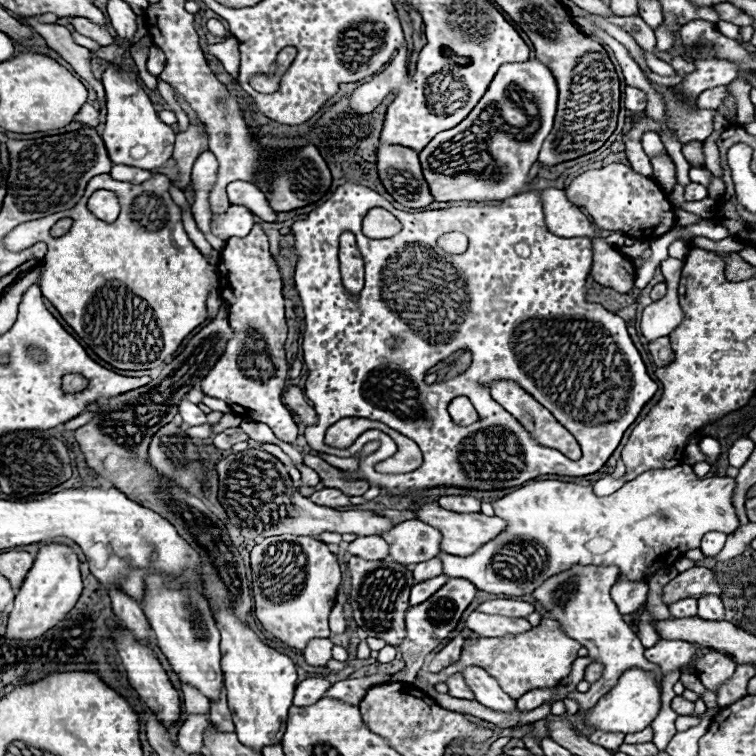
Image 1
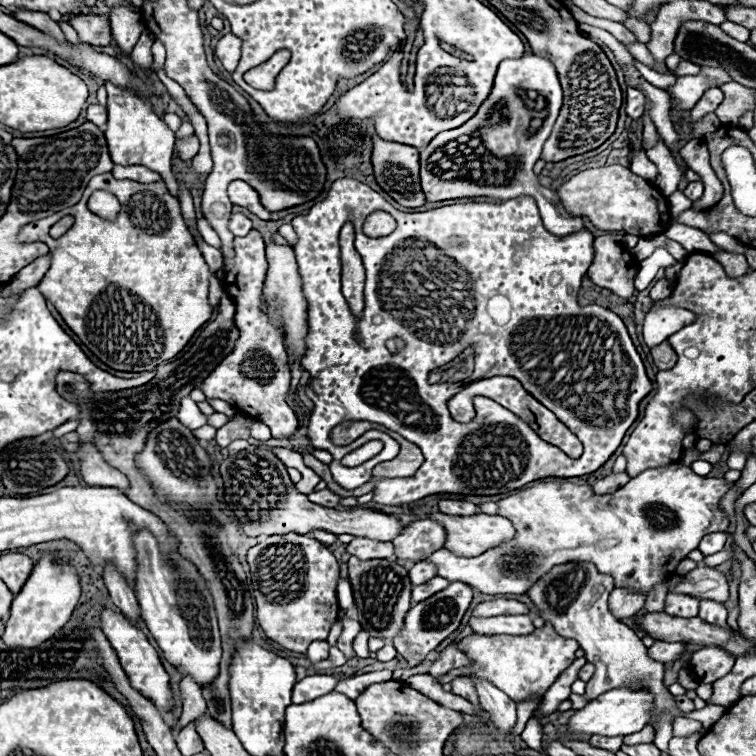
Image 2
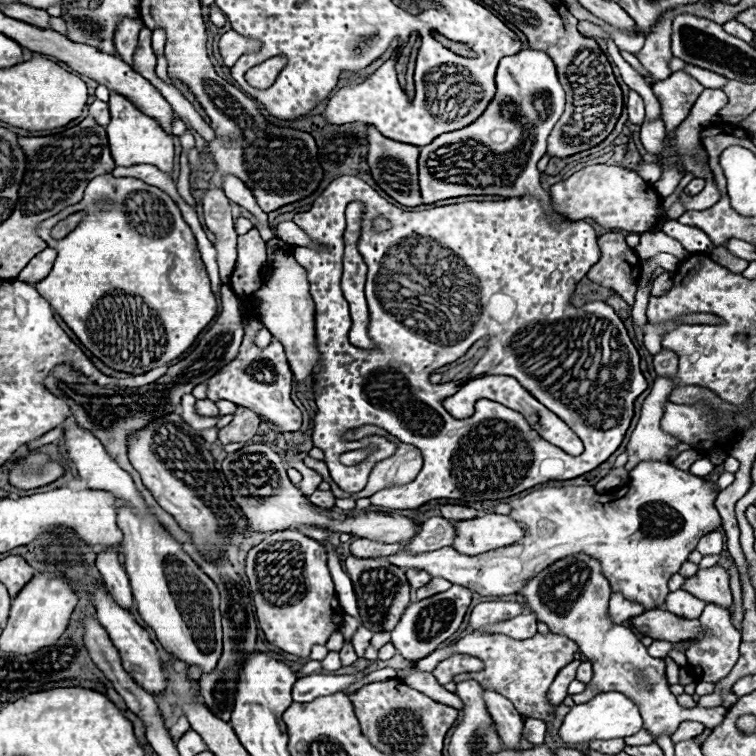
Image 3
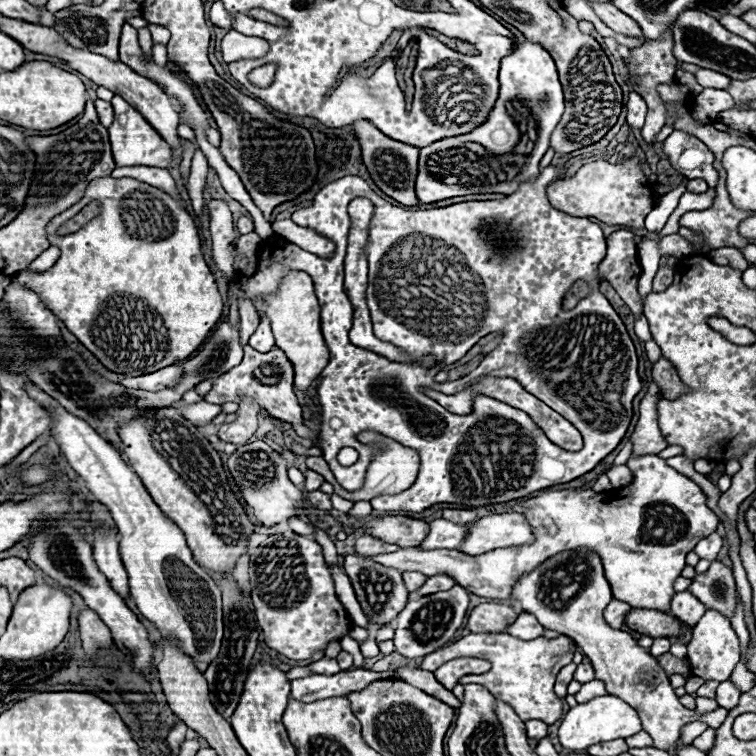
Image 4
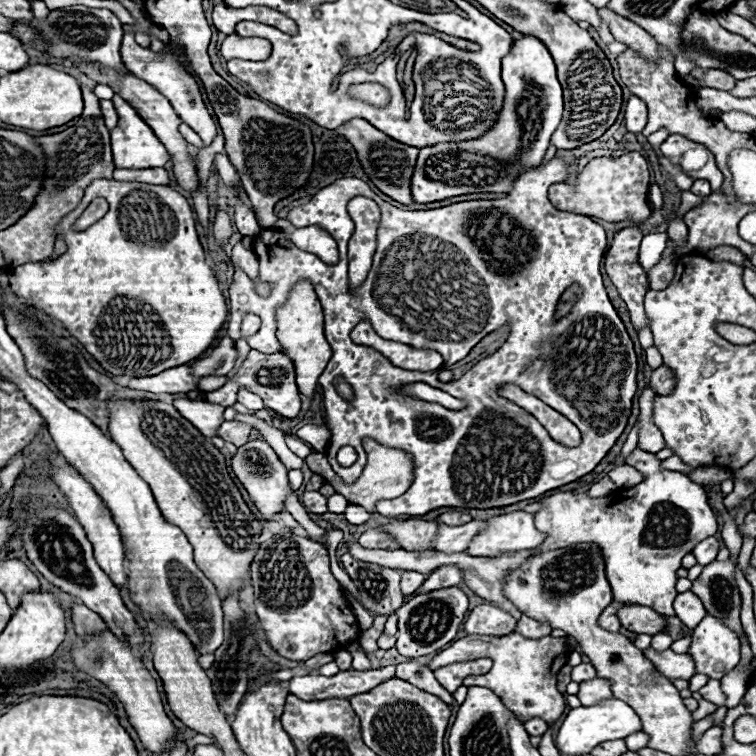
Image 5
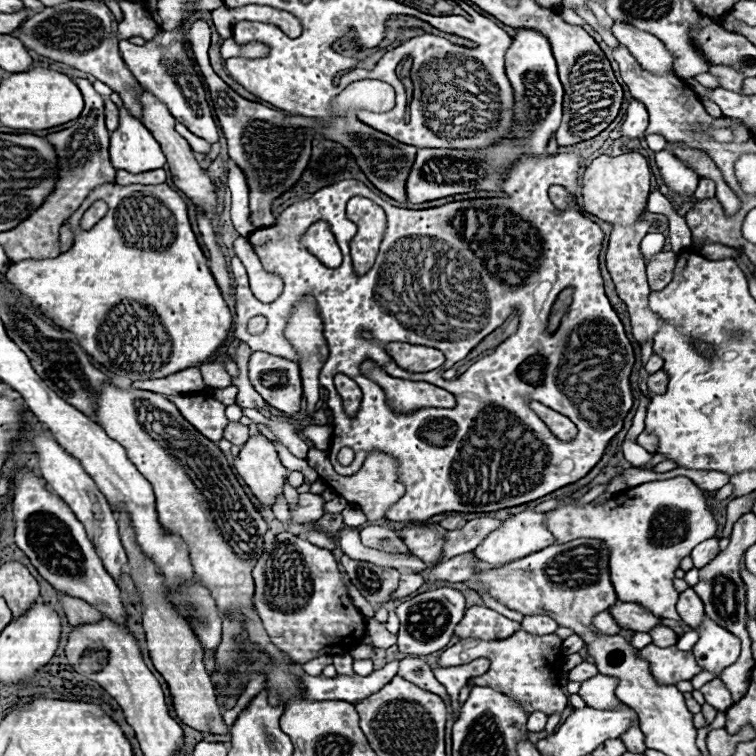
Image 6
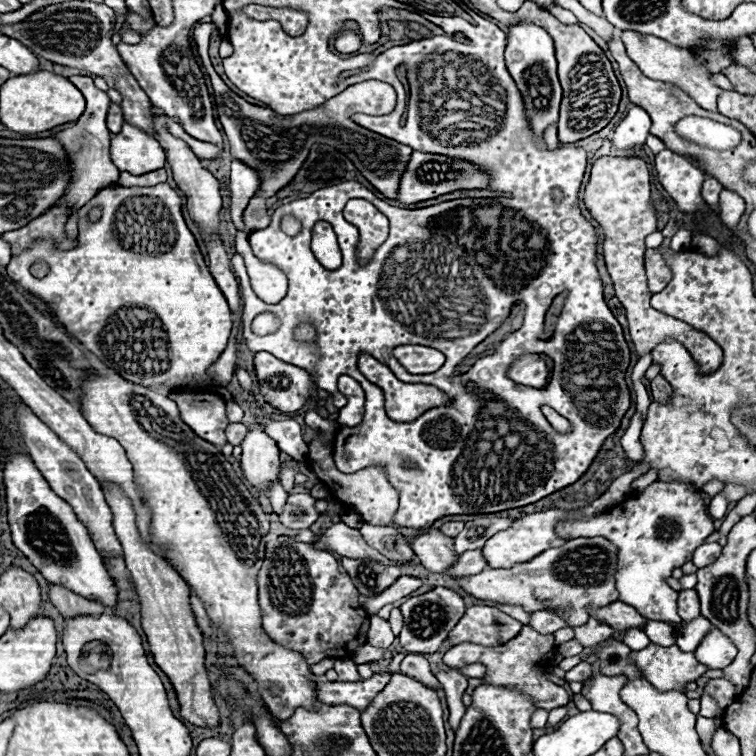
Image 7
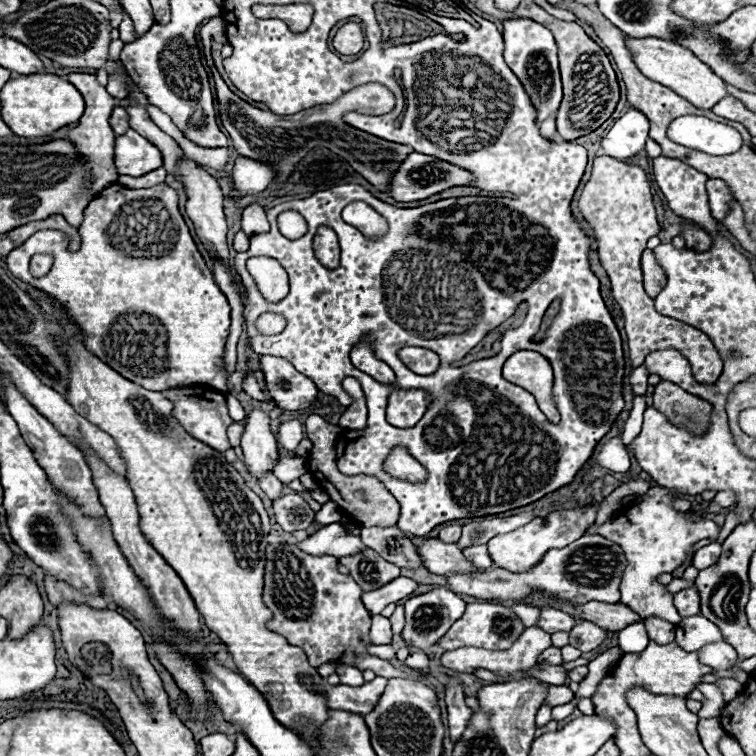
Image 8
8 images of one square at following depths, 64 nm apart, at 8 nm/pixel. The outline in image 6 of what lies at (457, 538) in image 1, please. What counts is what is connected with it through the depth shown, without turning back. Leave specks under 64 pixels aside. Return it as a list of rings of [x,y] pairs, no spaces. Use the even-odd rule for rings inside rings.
[[[520,512],[516,516],[510,516],[508,520],[504,520],[502,528],[494,530],[476,550],[474,554],[478,556],[478,560],[484,560],[486,564],[490,564],[492,568],[498,568],[498,566],[504,566],[508,562],[514,562],[514,560],[520,560],[524,556],[530,556],[534,552],[540,552],[542,548],[546,546],[552,546],[554,544],[554,536],[552,532],[544,526],[544,520],[546,520],[546,514],[544,512]]]

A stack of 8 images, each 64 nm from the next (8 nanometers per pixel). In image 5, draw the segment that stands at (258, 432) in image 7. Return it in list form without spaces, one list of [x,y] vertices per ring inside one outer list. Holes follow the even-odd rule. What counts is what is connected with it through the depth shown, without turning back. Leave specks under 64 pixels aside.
[[[252,440],[244,446],[238,448],[236,456],[232,458],[232,470],[236,474],[236,478],[244,484],[246,492],[250,494],[252,502],[256,504],[258,512],[264,518],[274,518],[280,510],[284,510],[284,500],[288,496],[288,492],[292,490],[288,484],[288,470],[286,466],[278,460],[276,452],[264,442],[264,440]]]

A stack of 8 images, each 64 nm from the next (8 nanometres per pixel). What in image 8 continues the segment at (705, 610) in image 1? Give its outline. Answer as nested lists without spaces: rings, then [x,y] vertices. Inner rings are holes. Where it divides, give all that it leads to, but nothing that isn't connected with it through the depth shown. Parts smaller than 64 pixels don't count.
[[[722,640],[722,642],[706,644],[700,650],[700,658],[704,664],[712,666],[714,670],[732,670],[738,656],[736,656],[736,650]]]

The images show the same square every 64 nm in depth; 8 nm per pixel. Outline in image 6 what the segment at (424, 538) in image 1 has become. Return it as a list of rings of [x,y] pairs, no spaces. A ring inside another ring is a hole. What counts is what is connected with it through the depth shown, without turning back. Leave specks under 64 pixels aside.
[[[476,518],[476,520],[466,522],[464,528],[448,532],[446,544],[444,544],[446,558],[452,558],[452,556],[458,556],[458,554],[464,554],[464,552],[472,552],[500,524],[502,522],[496,520],[496,518]]]

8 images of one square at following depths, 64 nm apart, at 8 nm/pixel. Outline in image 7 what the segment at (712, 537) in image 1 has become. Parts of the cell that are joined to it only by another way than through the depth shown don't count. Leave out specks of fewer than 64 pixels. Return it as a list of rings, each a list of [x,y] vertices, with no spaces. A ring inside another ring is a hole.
[[[710,542],[710,544],[702,544],[696,552],[694,552],[694,558],[692,562],[698,566],[698,568],[706,568],[708,564],[712,564],[722,552],[722,546],[718,542]]]

